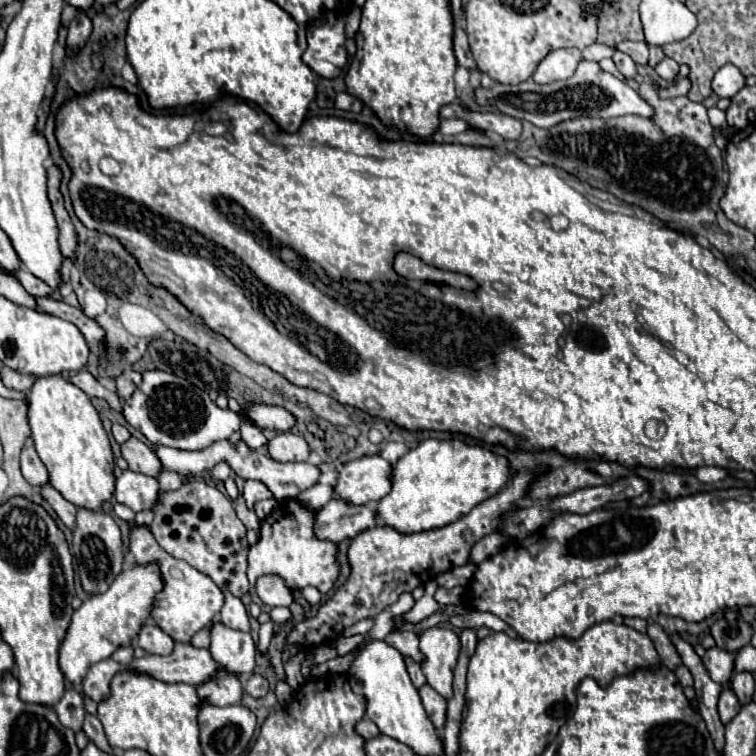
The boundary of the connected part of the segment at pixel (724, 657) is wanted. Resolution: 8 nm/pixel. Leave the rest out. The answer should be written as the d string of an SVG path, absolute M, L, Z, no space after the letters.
M718 647L714 649L708 649L704 659L702 659L706 671L710 673L712 681L720 683L720 685L726 685L728 679L732 677L732 669L734 669L734 655L728 653L728 651L722 651Z

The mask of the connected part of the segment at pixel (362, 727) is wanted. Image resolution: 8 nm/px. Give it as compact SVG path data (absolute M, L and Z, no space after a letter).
M370 719L360 721L360 723L356 725L356 731L358 731L364 739L374 739L374 737L378 737L378 735L380 735L380 729L378 729L378 727L376 727L376 723L374 723L374 721L370 721Z

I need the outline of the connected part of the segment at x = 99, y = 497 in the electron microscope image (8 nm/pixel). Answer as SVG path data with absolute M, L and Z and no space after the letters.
M46 375L40 377L32 391L28 393L28 423L32 429L32 439L36 445L36 451L42 459L42 463L48 469L50 485L60 491L60 495L70 501L76 507L84 507L88 511L100 511L102 505L114 495L114 457L110 449L108 435L102 427L102 421L98 417L98 411L92 407L88 395L80 391L76 385L68 383L60 375Z

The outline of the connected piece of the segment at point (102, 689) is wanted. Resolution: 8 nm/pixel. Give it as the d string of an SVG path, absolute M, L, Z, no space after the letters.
M112 659L98 661L96 665L90 667L90 671L88 671L88 675L86 675L84 683L82 683L84 695L90 697L96 703L108 699L110 697L110 681L120 671L122 671L122 665L112 661Z

